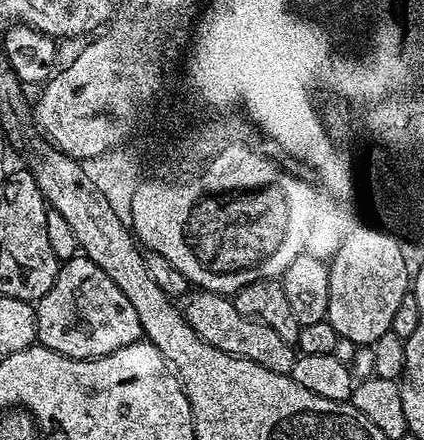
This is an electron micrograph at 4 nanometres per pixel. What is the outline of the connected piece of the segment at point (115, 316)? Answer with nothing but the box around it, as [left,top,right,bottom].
[34,254,143,360]

